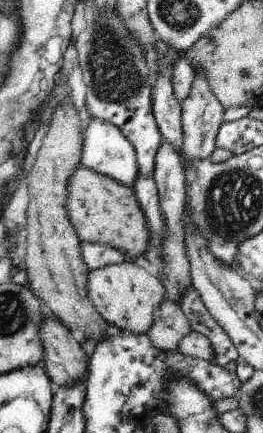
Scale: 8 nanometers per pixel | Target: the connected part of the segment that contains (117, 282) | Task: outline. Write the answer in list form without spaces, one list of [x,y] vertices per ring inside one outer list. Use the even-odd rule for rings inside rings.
[[[134,261],[92,269],[88,275],[88,299],[107,321],[119,329],[128,329],[136,335],[148,333],[148,329],[155,323],[156,313],[167,297],[167,289],[162,280],[151,275],[144,267],[136,265]]]

